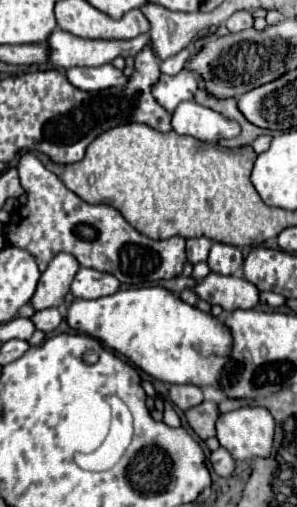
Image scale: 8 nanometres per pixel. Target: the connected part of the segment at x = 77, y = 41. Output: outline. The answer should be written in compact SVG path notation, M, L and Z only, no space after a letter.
M54 29L46 43L52 49L50 63L60 69L70 69L76 65L100 67L116 57L136 55L146 45L146 41L148 35L140 35L128 41L92 41L64 33L62 29Z

